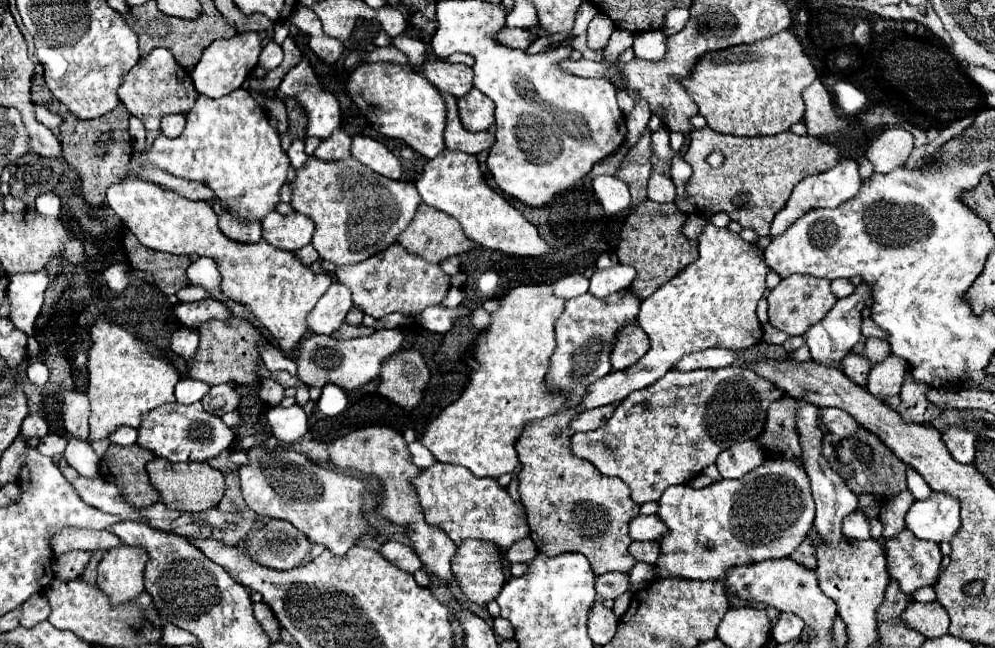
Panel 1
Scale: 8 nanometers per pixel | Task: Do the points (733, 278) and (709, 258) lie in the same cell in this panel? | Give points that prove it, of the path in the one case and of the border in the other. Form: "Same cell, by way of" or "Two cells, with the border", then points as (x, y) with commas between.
Same cell, by way of (736, 276), (710, 268)

